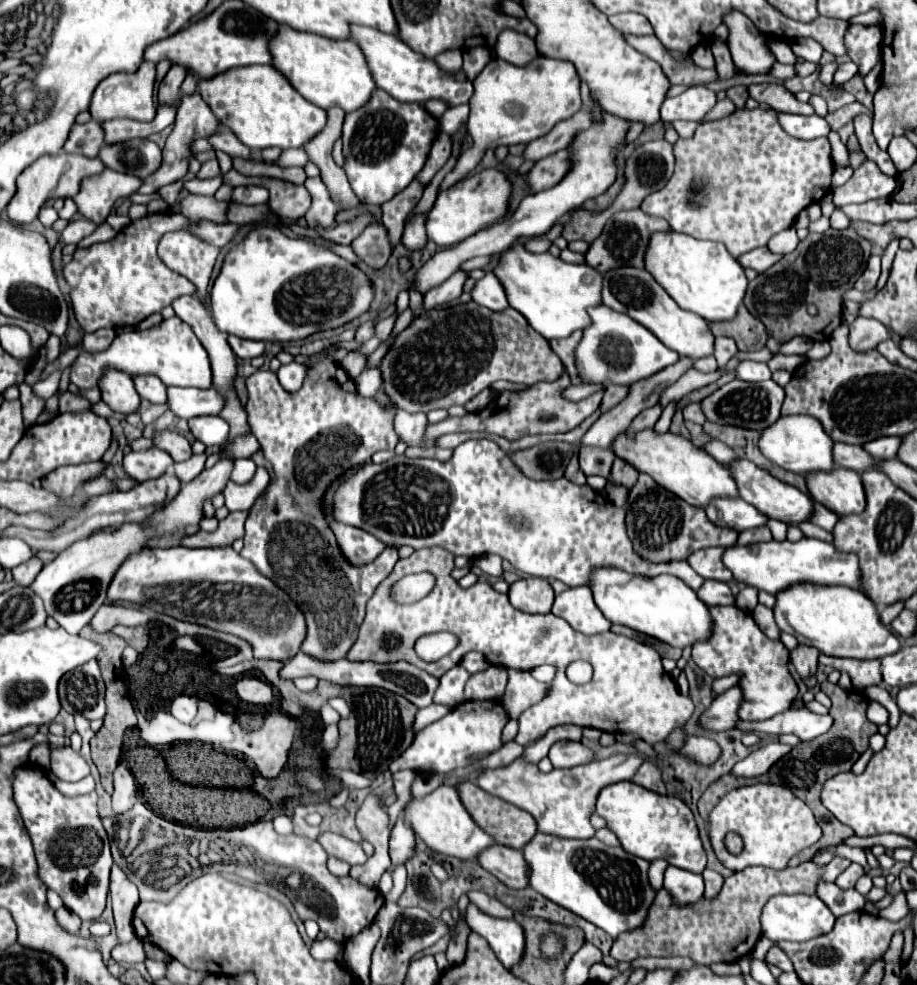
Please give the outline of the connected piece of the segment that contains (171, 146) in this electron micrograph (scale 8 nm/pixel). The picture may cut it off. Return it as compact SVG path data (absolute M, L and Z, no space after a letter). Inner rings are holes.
M200 92L194 94L186 94L180 98L178 104L178 114L176 114L176 122L174 122L174 130L166 140L166 146L162 148L162 164L156 172L152 172L148 178L142 180L142 188L138 190L138 194L156 194L162 186L172 184L176 180L180 180L186 170L188 170L188 158L192 156L190 152L190 142L194 138L206 138L216 130L216 116L212 114L210 106L204 102L204 98L200 96Z

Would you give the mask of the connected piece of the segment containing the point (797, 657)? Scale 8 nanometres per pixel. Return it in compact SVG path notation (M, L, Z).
M798 644L792 652L790 652L790 662L794 664L794 668L798 670L798 674L802 678L816 674L816 666L818 666L818 650L812 646L804 646Z

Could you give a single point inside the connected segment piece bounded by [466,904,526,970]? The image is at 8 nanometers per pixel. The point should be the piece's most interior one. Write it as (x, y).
(507, 938)

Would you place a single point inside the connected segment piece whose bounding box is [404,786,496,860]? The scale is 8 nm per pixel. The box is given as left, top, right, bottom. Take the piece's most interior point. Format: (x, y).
(440, 819)

